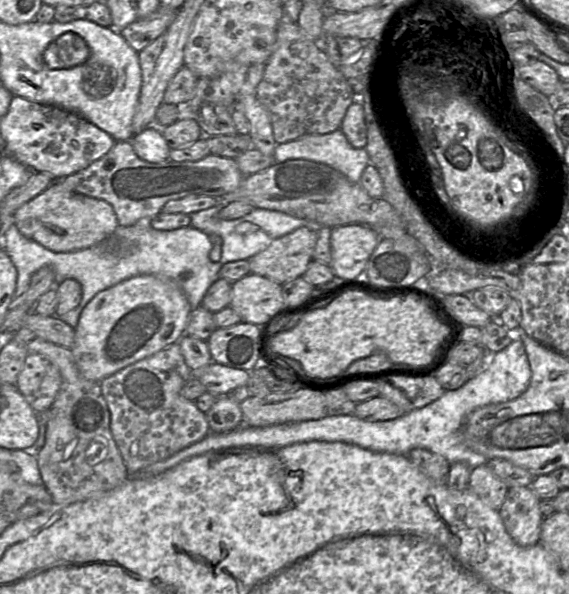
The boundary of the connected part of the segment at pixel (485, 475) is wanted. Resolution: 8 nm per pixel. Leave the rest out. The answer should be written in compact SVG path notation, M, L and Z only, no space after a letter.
M486 464L471 470L468 489L499 512L509 487Z

